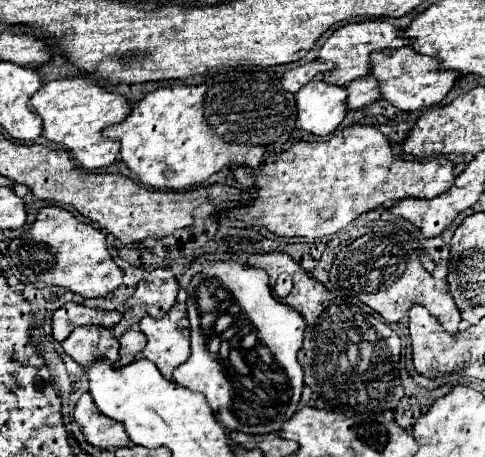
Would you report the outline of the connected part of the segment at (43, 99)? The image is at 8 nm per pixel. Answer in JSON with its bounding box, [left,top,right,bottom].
[31,76,131,170]

